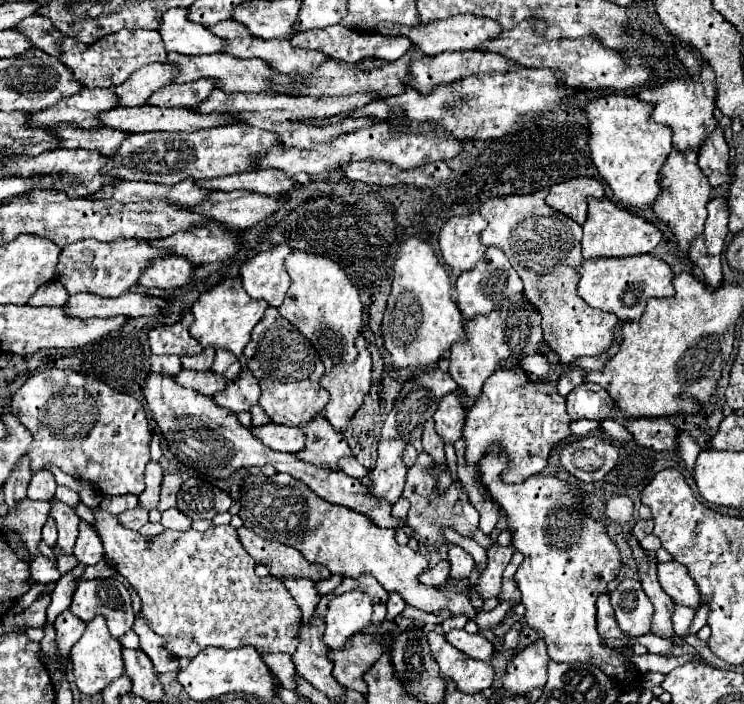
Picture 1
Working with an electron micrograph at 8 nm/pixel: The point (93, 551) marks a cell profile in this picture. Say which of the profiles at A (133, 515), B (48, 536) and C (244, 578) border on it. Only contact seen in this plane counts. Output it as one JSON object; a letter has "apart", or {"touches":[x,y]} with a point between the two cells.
{"A":"apart","B":"apart","C":{"touches":[99,539]}}

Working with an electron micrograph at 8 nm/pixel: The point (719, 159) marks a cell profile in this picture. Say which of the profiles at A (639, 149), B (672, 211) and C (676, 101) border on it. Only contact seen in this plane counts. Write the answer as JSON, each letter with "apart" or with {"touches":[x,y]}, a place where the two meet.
{"A":"apart","B":{"touches":[702,171]},"C":{"touches":[707,136]}}

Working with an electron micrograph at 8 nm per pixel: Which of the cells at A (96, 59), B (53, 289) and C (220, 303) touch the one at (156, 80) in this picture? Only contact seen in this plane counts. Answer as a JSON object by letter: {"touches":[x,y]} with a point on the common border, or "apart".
{"A":{"touches":[135,71]},"B":"apart","C":"apart"}

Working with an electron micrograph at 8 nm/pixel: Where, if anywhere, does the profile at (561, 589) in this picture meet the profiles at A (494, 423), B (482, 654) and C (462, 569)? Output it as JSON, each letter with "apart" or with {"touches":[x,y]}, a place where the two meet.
{"A":{"touches":[508,464]},"B":"apart","C":"apart"}

